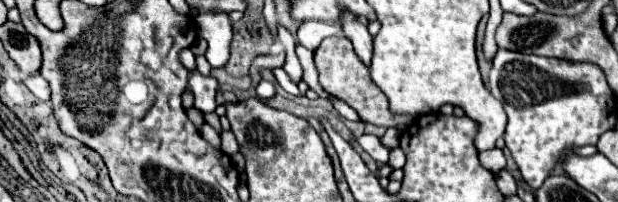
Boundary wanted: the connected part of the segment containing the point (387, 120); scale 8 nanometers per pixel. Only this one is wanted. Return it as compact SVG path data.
M328 37L320 43L320 47L314 51L314 61L320 73L320 85L334 95L336 99L346 101L352 109L358 111L364 123L382 125L382 127L394 127L394 129L406 129L414 117L410 115L394 115L388 109L388 99L378 91L378 85L370 79L368 67L358 59L358 55L352 49L352 43L346 37Z

